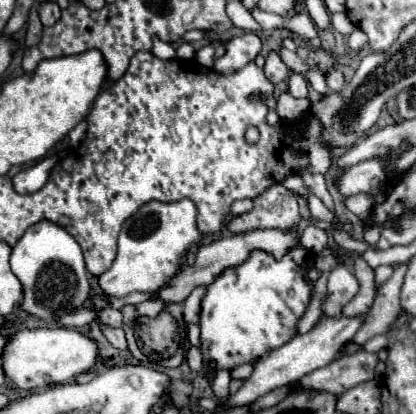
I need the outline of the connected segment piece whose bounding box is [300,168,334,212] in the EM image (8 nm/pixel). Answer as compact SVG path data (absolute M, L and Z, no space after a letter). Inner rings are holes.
M306 168L300 170L300 176L302 176L304 184L306 184L306 186L308 186L308 188L326 204L326 208L334 212L334 202L332 202L332 196L330 196L328 188L326 188L324 176L322 176L322 174L312 174L312 172L308 172Z

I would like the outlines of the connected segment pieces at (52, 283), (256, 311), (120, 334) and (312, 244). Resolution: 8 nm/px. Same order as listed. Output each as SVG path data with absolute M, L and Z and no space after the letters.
M40 220L30 226L10 256L12 272L24 286L22 308L42 320L58 320L60 316L82 308L90 298L90 282L78 242L58 224Z
M302 246L282 260L266 252L252 252L240 268L230 268L224 276L218 276L208 286L200 312L204 362L216 360L218 368L236 368L276 350L296 334L296 322L306 312L312 296L312 288L304 280L308 260L310 254Z
M100 324L100 332L106 336L106 340L112 346L116 346L120 350L126 348L126 338L124 338L124 330L122 328L112 328L112 326L106 326L106 324Z
M308 226L304 232L302 232L302 238L300 238L300 244L308 250L308 252L322 252L328 244L328 234L318 228L318 226Z

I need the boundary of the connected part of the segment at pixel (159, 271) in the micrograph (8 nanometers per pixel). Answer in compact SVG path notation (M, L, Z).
M188 198L170 204L156 200L144 204L124 222L118 238L118 256L112 268L98 276L100 288L112 298L120 298L130 292L160 290L182 266L186 252L202 240L202 232L196 226L196 216L198 208Z

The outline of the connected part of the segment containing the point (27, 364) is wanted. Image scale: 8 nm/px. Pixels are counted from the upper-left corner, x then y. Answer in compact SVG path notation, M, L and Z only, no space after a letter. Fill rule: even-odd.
M34 328L34 330L20 330L10 336L2 364L8 376L8 382L14 388L22 390L44 390L48 386L66 384L74 376L88 372L94 368L98 360L98 344L96 340L84 336L74 328Z

